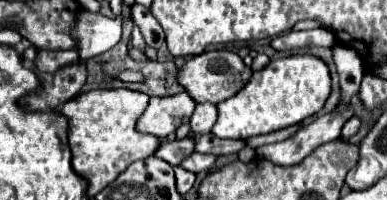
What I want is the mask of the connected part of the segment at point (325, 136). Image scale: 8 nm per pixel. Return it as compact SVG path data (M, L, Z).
M347 108L343 114L325 114L283 142L259 146L257 156L277 166L295 166L303 158L307 158L317 146L337 140L341 134L341 126L349 118L351 118L351 108Z

